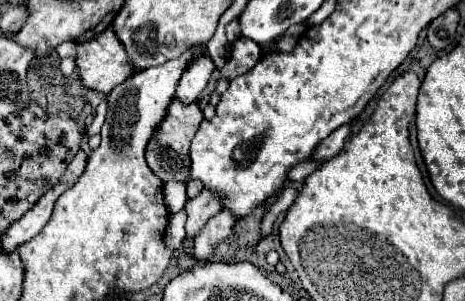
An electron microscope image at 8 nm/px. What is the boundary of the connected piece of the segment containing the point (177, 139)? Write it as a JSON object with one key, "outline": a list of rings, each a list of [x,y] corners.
{"outline":[[[175,98],[169,104],[169,110],[167,110],[161,126],[155,130],[153,138],[149,140],[149,144],[145,148],[145,158],[147,158],[149,168],[163,182],[167,182],[167,180],[185,182],[187,180],[187,176],[189,176],[189,144],[201,124],[201,120],[203,120],[203,114],[201,114],[201,108],[197,102],[191,102],[189,106],[185,106],[179,102],[179,98]]]}

